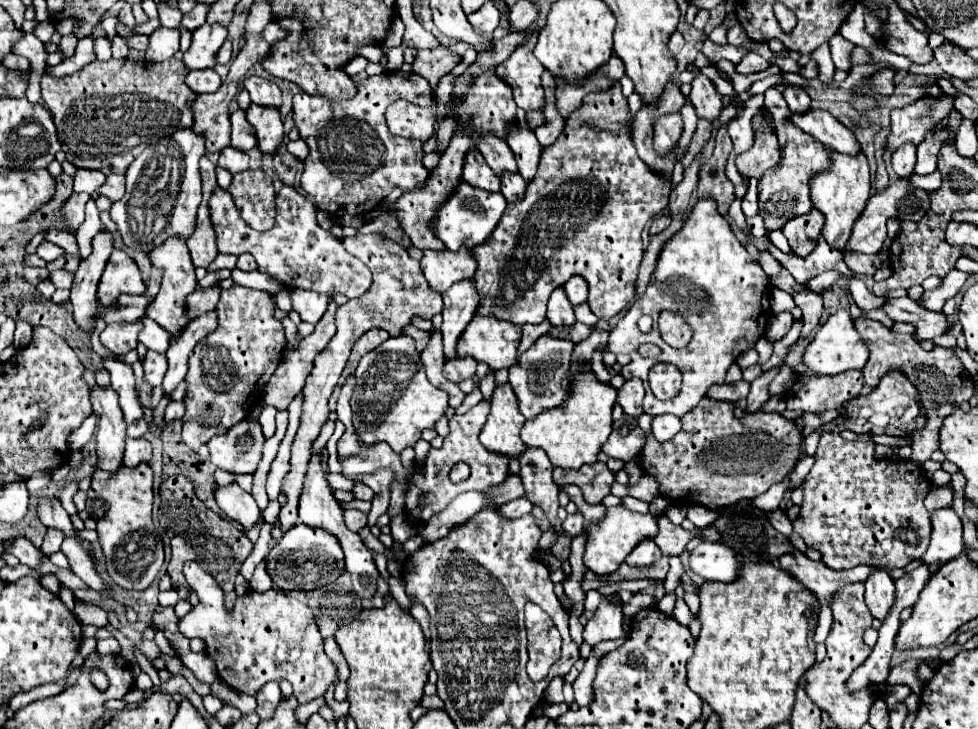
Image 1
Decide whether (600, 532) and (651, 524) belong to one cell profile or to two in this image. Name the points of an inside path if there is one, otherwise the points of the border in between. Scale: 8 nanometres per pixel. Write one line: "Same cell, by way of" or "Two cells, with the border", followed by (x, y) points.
Same cell, by way of (625, 529)

